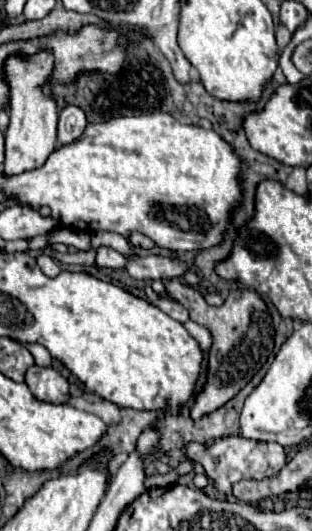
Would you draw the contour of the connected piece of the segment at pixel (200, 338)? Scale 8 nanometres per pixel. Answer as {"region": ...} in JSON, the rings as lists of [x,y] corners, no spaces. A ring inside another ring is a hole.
{"region":[[[193,320],[183,322],[183,326],[185,326],[187,332],[195,338],[195,342],[201,346],[203,352],[209,350],[209,342],[211,342],[211,338],[209,338],[209,330],[205,330],[203,326],[197,326],[197,322],[193,322]]]}

